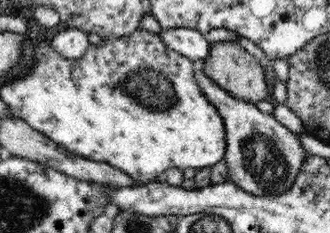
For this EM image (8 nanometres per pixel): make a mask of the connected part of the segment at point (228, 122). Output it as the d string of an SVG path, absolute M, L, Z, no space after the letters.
M198 65L194 67L194 77L198 80L198 85L202 88L204 95L212 105L216 106L218 113L222 116L226 132L226 147L223 159L228 168L229 180L240 186L244 191L256 196L284 193L294 183L306 156L310 155L302 148L299 135L280 124L272 114L260 112L256 108L256 104L232 97L225 89L216 85L214 80L210 79Z

